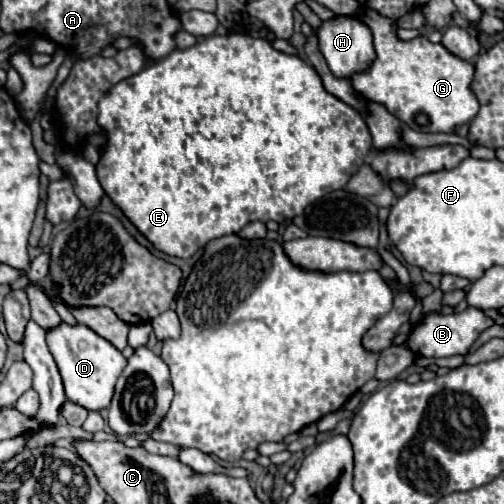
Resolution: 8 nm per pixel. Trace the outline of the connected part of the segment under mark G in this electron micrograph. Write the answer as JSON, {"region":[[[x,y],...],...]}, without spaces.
{"region":[[[372,8],[362,10],[360,20],[368,22],[368,28],[374,34],[374,50],[376,50],[376,58],[370,64],[370,68],[364,72],[354,72],[350,76],[352,88],[360,96],[364,96],[370,102],[382,104],[392,116],[398,116],[400,122],[418,132],[452,132],[454,126],[466,124],[478,114],[478,100],[470,90],[470,82],[474,76],[474,66],[470,62],[456,58],[442,44],[432,44],[424,38],[416,38],[410,42],[400,40],[396,34],[396,22],[380,16]]]}

